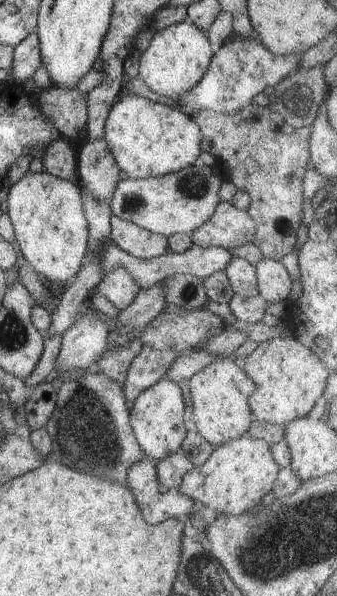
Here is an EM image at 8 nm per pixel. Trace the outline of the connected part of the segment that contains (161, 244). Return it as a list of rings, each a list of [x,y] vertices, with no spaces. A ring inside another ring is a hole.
[[[117,215],[110,218],[112,241],[138,259],[149,260],[168,251],[168,238],[138,227]]]

